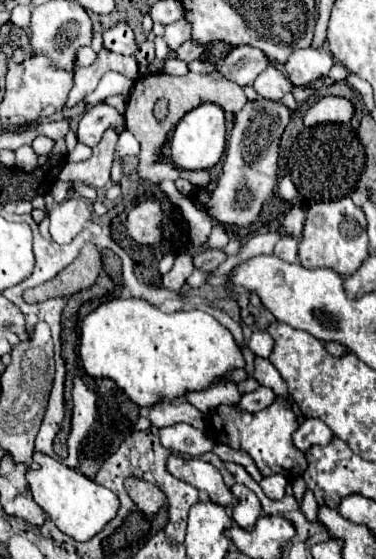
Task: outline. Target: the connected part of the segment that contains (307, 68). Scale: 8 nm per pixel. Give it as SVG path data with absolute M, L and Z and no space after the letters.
M301 49L293 51L289 63L285 65L287 75L293 83L309 83L317 77L325 77L333 67L333 57L327 49Z

